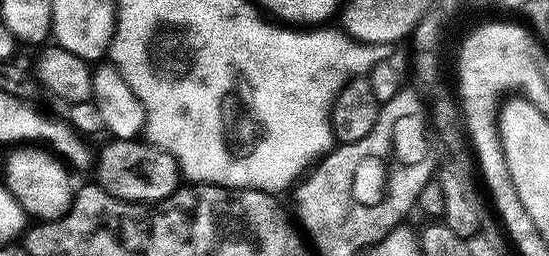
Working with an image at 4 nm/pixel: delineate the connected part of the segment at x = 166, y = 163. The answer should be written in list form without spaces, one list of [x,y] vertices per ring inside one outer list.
[[[112,138],[107,142],[109,144],[105,146],[101,154],[100,151],[98,154],[95,169],[97,177],[95,176],[95,179],[100,187],[105,188],[111,196],[116,196],[120,200],[127,200],[133,204],[155,204],[170,198],[182,187],[180,164],[173,156],[166,154],[166,150],[155,148],[152,144],[140,138],[134,140],[117,140]]]

